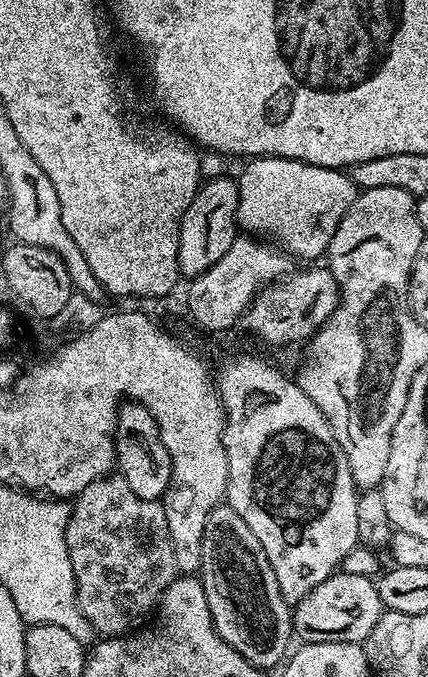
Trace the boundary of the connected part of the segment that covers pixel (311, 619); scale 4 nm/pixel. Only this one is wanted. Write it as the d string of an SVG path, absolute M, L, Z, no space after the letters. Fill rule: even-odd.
M337 570L330 578L326 578L326 582L314 586L314 590L310 590L310 594L306 594L306 598L292 608L292 631L306 644L346 642L363 645L384 611L380 589L373 577Z

